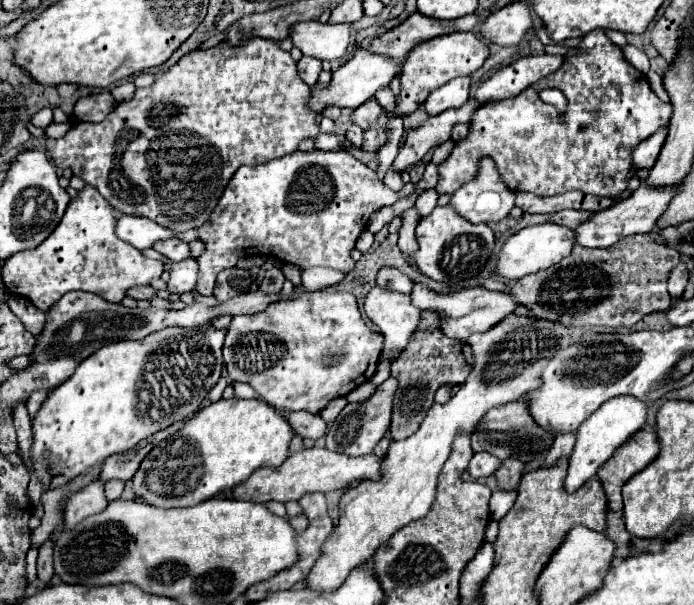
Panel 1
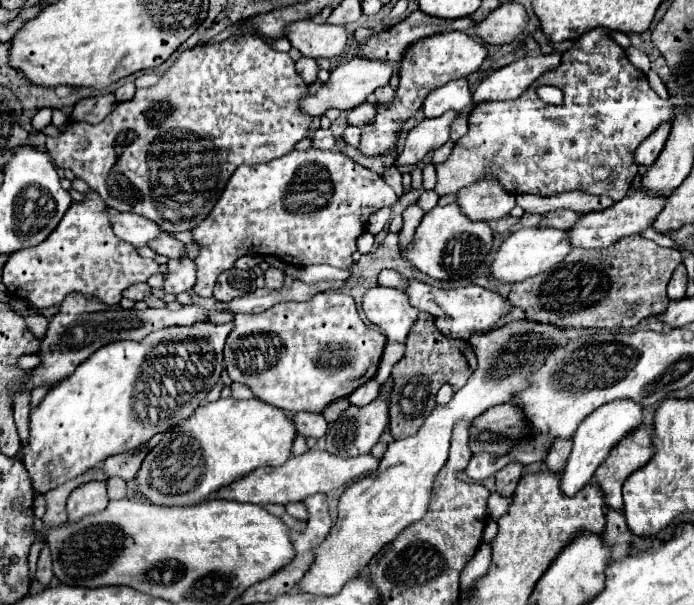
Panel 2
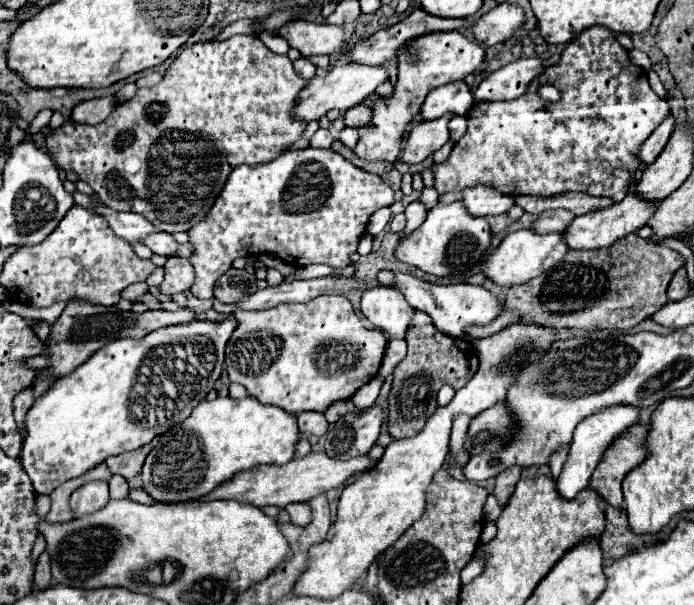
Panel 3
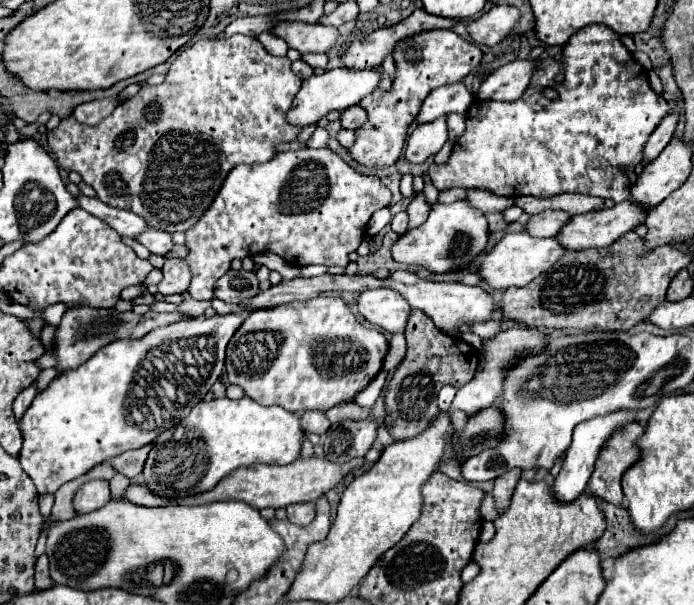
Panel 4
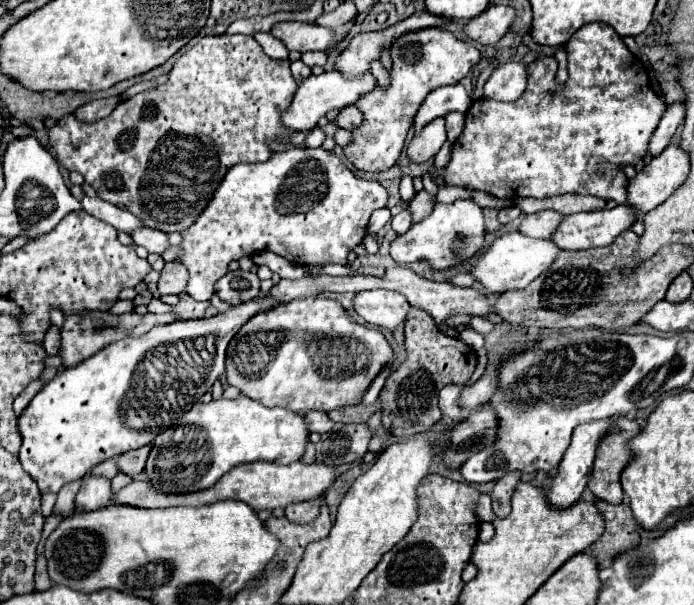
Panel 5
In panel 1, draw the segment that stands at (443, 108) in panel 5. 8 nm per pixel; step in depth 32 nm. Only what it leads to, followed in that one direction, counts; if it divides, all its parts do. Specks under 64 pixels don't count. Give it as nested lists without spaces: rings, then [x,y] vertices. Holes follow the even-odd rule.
[[[456,78],[442,88],[434,90],[428,100],[424,102],[424,108],[428,116],[438,116],[448,108],[460,108],[470,100],[470,78]]]

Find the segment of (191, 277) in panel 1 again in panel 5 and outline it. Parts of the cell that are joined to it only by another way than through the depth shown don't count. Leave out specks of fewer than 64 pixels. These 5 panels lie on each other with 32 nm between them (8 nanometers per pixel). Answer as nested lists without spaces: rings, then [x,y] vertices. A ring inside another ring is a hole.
[[[166,262],[160,272],[158,292],[160,294],[182,294],[188,284],[188,270],[180,262]]]

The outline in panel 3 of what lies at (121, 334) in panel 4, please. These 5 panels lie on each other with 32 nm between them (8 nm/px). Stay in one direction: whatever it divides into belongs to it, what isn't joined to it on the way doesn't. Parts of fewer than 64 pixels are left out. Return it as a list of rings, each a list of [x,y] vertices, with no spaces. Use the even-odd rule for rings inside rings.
[[[70,300],[58,318],[58,322],[52,326],[50,340],[44,344],[46,354],[50,356],[50,372],[54,378],[70,374],[74,368],[78,368],[82,362],[86,362],[96,350],[100,350],[104,344],[118,340],[118,338],[144,338],[152,330],[170,326],[170,324],[182,324],[196,320],[198,314],[192,310],[176,310],[176,312],[164,312],[164,310],[148,310],[144,314],[136,312],[120,312],[116,306],[104,308],[104,306],[92,306],[84,300]],[[76,332],[84,334],[84,340],[76,340]]]

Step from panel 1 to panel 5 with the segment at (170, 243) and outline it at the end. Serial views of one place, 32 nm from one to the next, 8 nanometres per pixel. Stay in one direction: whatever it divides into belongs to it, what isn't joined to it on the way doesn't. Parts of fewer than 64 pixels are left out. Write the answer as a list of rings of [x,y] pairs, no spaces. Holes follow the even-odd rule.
[[[138,228],[130,234],[134,244],[146,248],[150,254],[162,254],[168,248],[168,238],[164,232],[156,232],[152,228]]]

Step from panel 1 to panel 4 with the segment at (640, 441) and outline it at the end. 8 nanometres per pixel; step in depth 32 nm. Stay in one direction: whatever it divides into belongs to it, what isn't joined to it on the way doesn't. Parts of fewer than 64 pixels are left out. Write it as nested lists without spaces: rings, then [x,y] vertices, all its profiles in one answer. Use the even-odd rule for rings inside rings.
[[[626,422],[620,430],[616,430],[600,450],[600,456],[596,460],[596,468],[592,472],[592,478],[588,482],[588,488],[594,496],[610,502],[610,504],[622,504],[622,474],[628,470],[628,466],[638,460],[640,452],[634,448],[636,438],[644,432],[644,426],[638,422]]]

